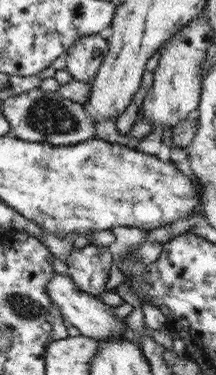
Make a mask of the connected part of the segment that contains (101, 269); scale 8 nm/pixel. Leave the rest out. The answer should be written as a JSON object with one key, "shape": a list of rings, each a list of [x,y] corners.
{"shape":[[[88,244],[83,248],[71,250],[66,258],[66,276],[79,290],[98,296],[105,291],[104,284],[110,269],[111,257],[107,247]]]}

